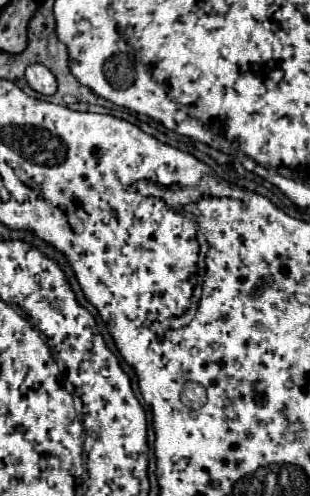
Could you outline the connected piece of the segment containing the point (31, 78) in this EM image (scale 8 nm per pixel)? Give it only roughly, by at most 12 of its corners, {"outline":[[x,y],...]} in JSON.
{"outline":[[29,65],[27,85],[41,95],[57,91],[55,75],[45,65]]}

